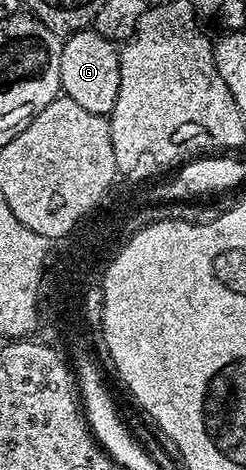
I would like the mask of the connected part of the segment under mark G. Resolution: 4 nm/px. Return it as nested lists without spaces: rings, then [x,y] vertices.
[[[92,27],[71,33],[62,41],[60,51],[61,92],[70,97],[72,103],[80,103],[84,111],[106,117],[114,109],[120,87],[119,52],[119,46],[115,42],[104,39],[104,35]]]

